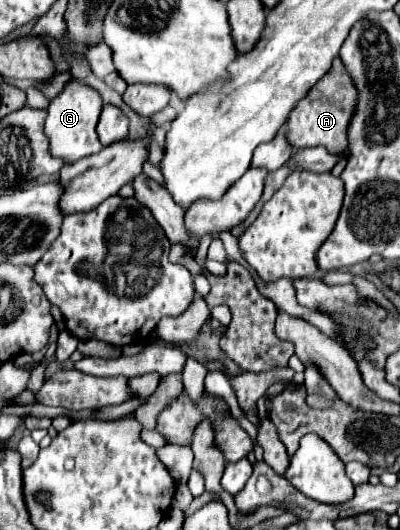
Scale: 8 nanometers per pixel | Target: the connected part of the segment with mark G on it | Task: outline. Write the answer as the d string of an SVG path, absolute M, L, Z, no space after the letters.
M77 81L69 83L63 93L59 93L55 99L51 99L47 111L47 121L45 121L45 135L49 139L49 151L53 157L65 161L65 163L75 163L77 159L81 157L87 157L87 155L95 155L101 151L101 143L99 143L99 137L97 137L97 121L99 121L99 113L101 113L101 107L103 107L103 101L101 101L101 95L87 87L87 85L81 85Z

